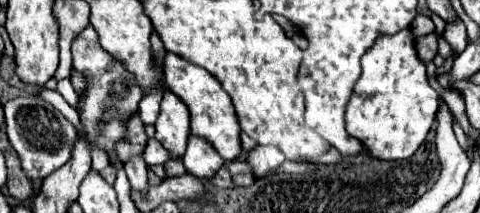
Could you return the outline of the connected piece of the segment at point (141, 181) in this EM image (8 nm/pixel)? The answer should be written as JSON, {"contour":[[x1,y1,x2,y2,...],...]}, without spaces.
{"contour":[[132,156,130,160,126,160,124,162,124,170,126,170,128,180,130,180,130,184,132,184,134,190,144,192,148,188,148,176,146,176,148,166,142,160,142,156]]}

